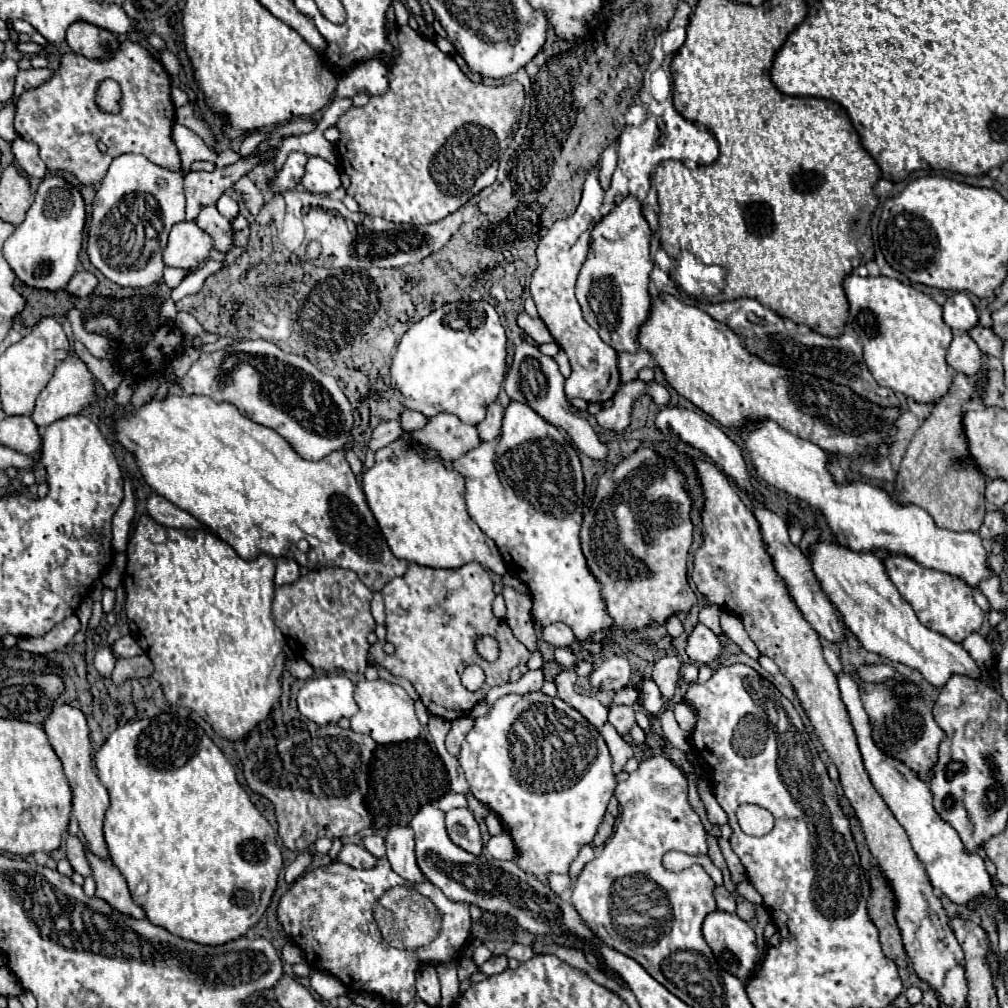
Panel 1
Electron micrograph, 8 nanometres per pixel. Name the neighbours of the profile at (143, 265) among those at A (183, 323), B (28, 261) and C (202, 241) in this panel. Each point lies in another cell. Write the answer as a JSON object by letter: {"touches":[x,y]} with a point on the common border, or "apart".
{"A":"apart","B":{"touches":[85,226]},"C":{"touches":[166,241]}}

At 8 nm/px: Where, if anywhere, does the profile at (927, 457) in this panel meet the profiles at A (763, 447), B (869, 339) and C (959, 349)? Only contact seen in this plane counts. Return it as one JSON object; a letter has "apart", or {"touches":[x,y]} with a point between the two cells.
{"A":{"touches":[931,516]},"B":{"touches":[947,391]},"C":{"touches":[967,376]}}

